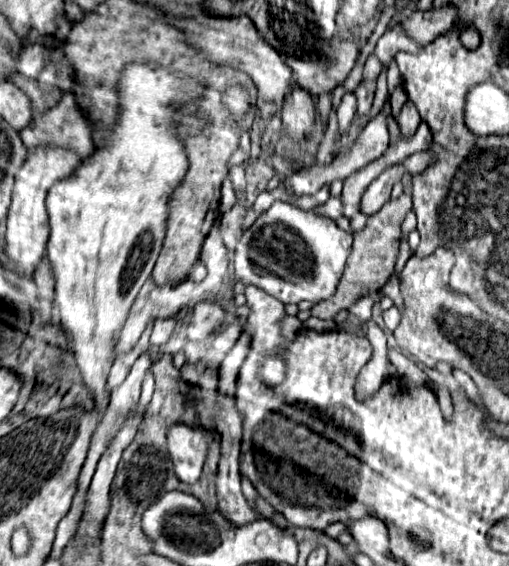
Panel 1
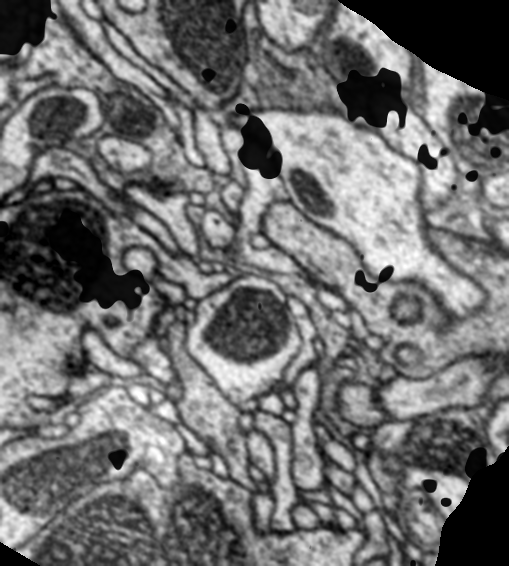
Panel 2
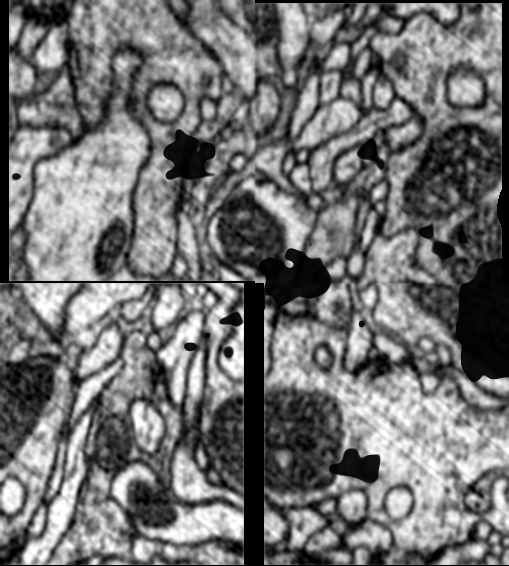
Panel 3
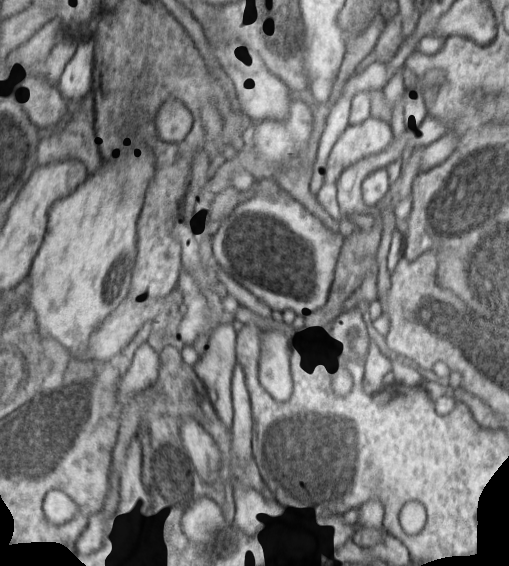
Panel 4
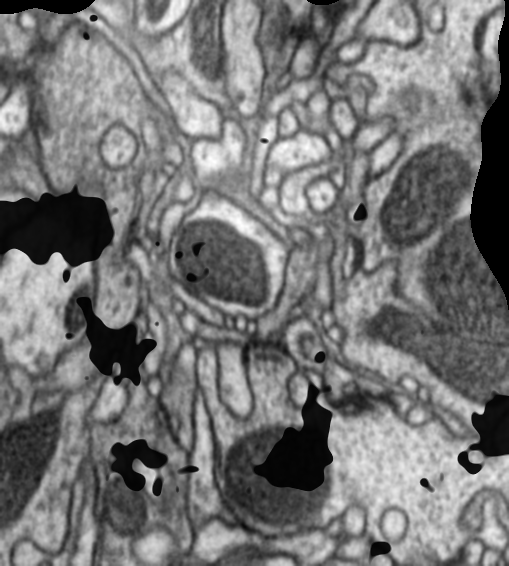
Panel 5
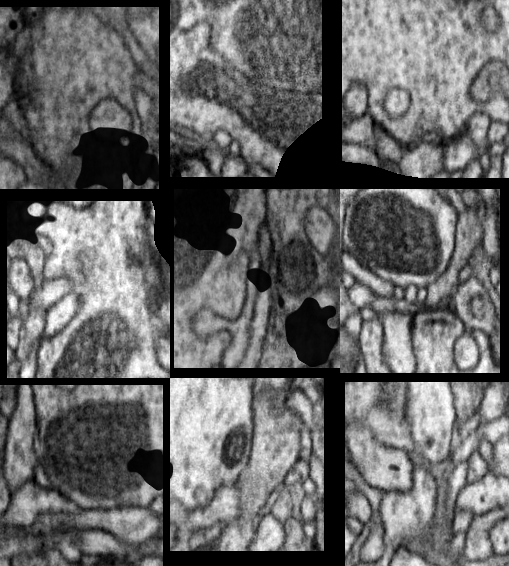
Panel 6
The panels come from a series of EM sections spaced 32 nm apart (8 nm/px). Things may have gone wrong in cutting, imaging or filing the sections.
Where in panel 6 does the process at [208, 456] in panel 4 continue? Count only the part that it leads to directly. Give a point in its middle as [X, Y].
[319, 227]

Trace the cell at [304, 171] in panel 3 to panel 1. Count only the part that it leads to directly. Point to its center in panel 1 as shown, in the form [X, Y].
[333, 208]

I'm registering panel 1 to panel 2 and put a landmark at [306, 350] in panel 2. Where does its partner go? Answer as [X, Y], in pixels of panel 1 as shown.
[279, 195]

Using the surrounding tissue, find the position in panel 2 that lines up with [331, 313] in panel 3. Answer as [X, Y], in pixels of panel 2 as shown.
[144, 352]

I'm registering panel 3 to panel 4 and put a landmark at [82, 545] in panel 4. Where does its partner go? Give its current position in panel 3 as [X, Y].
[31, 531]

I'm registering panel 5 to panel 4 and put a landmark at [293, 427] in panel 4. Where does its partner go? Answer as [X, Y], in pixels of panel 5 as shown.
[257, 446]

